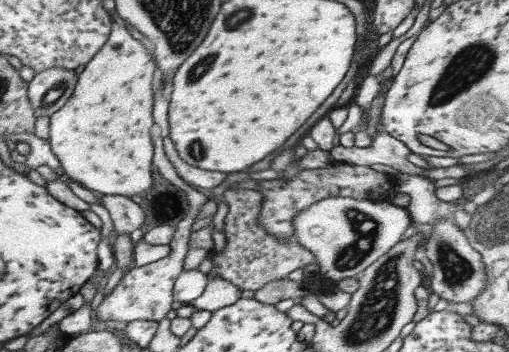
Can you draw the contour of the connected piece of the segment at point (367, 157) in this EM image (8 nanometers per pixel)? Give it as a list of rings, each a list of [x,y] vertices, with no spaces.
[[[376,130],[376,136],[370,147],[333,147],[330,151],[331,158],[335,162],[343,162],[350,165],[369,166],[374,164],[389,165],[397,169],[398,173],[407,173],[430,180],[446,179],[453,177],[459,179],[469,175],[470,170],[464,170],[459,165],[447,168],[422,168],[408,161],[410,149],[402,141],[392,137],[386,130]]]

